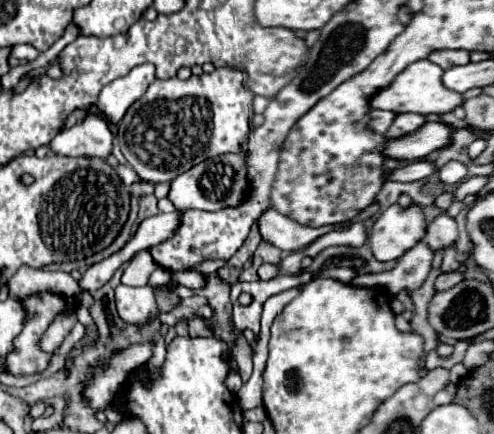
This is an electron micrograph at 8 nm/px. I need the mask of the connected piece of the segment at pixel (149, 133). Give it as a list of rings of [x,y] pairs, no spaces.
[[[214,69],[212,73],[192,75],[188,79],[156,79],[148,91],[128,107],[126,115],[118,125],[118,145],[126,161],[138,173],[140,179],[150,183],[166,183],[176,175],[192,169],[202,159],[218,157],[224,153],[238,153],[246,143],[252,127],[250,121],[254,117],[252,99],[254,93],[246,85],[248,75],[240,69]]]

